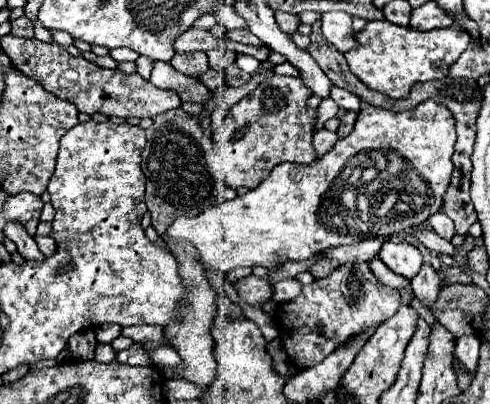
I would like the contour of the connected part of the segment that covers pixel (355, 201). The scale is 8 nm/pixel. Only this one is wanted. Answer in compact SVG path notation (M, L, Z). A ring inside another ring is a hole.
M432 99L422 101L412 111L392 113L388 109L364 105L352 133L340 139L332 151L310 165L280 163L260 187L238 195L232 201L214 203L198 217L178 217L166 231L172 239L186 239L196 245L200 263L206 269L228 273L236 267L278 267L286 261L306 261L338 245L358 243L372 237L390 237L414 229L442 209L444 191L450 185L452 155L456 145L454 115L446 105Z

